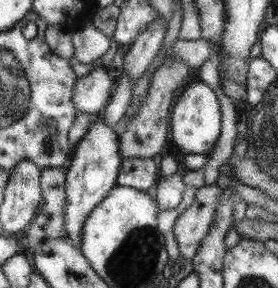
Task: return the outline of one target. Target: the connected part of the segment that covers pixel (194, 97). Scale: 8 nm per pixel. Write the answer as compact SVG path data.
M200 81L187 85L178 94L171 115L171 145L184 154L207 155L216 148L222 134L222 102L211 86Z

